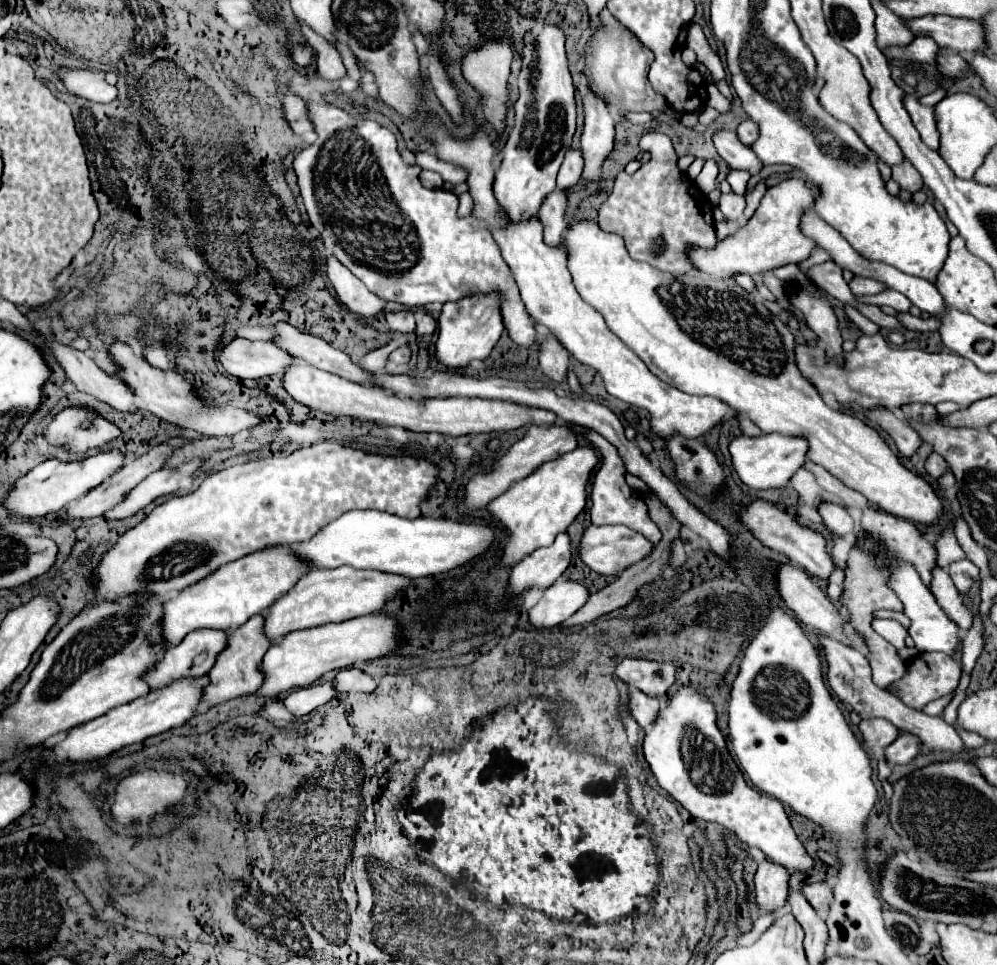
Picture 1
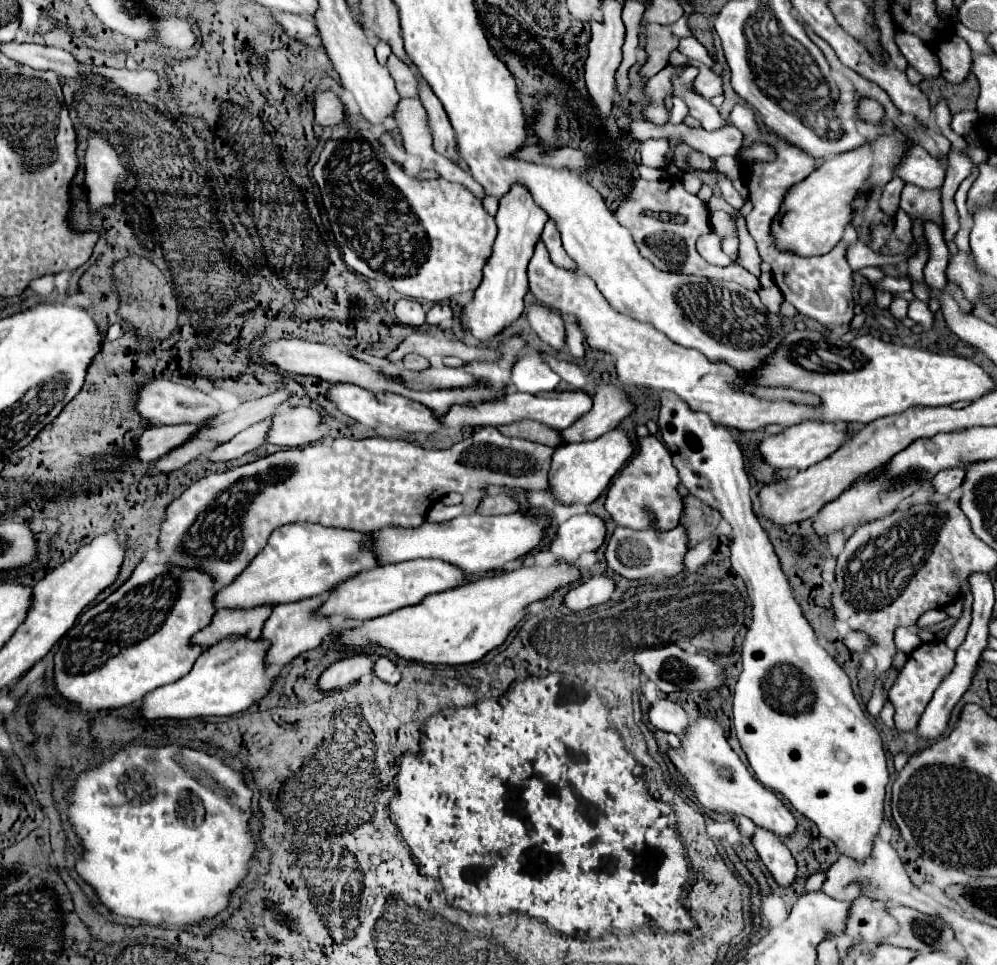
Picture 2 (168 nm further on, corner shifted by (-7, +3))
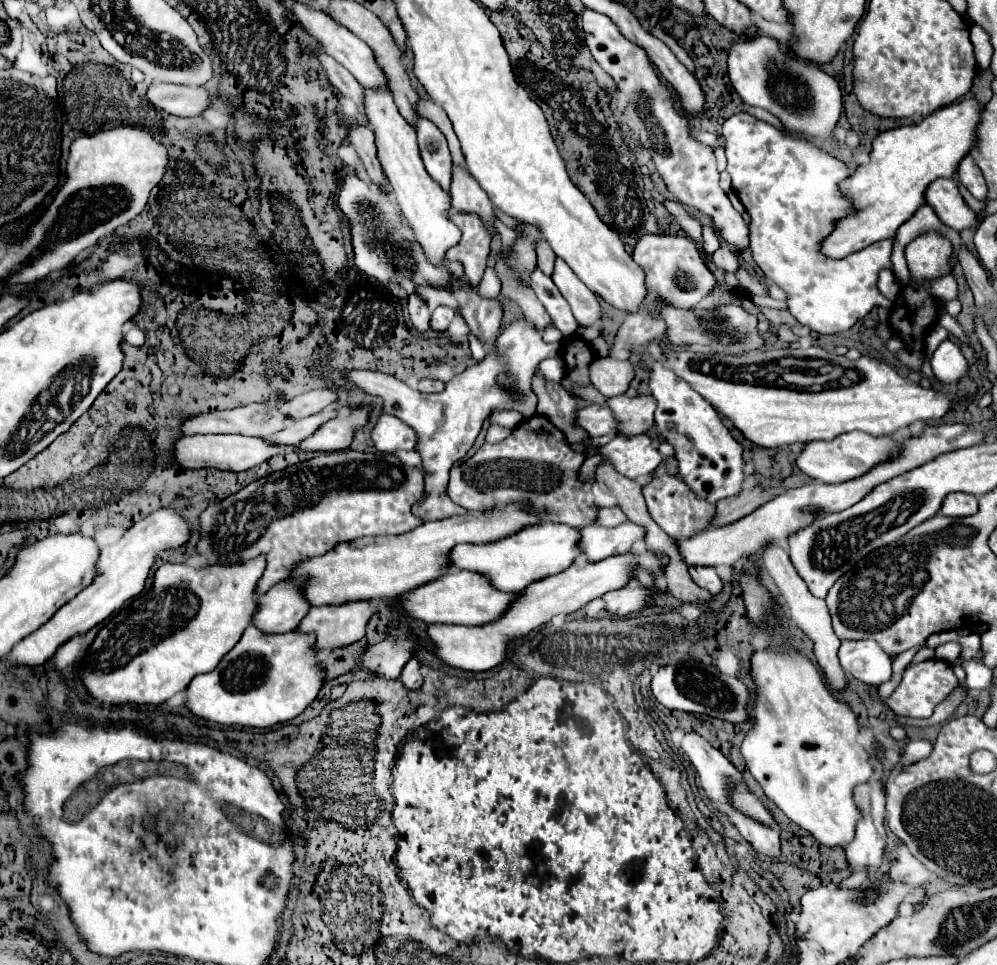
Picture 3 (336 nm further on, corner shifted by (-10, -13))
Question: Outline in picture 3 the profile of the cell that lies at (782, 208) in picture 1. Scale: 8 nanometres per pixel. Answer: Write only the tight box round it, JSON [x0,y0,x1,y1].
[822,100,980,260]

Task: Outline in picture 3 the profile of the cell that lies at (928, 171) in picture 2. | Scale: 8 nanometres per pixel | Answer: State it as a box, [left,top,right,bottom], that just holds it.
[924,178,976,232]

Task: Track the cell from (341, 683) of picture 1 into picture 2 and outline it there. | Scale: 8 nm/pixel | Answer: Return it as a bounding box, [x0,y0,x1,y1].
[375,656,401,684]

